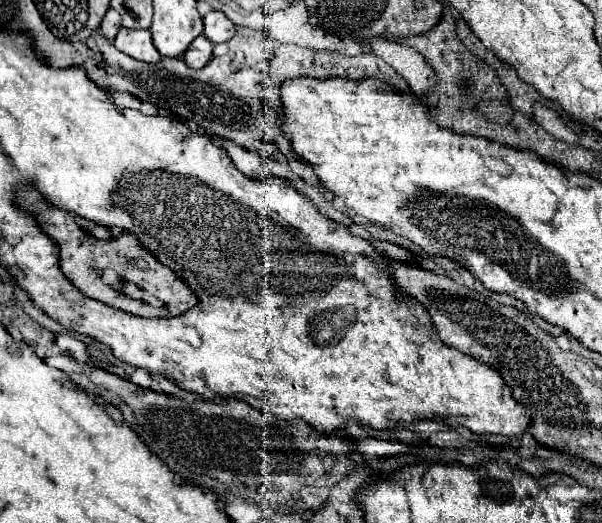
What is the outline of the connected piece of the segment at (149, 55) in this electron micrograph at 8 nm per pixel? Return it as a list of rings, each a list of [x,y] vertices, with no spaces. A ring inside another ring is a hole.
[[[121,28],[117,38],[113,40],[113,44],[115,44],[115,48],[119,48],[121,52],[129,54],[135,60],[143,60],[143,62],[153,62],[155,64],[161,58],[157,48],[153,46],[149,30]]]

